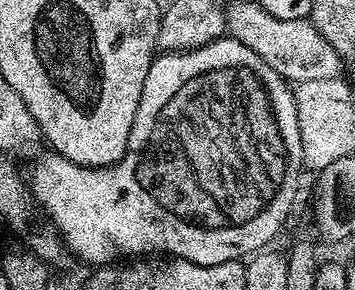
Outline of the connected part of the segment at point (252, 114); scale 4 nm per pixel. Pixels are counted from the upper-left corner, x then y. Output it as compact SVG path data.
M224 35L208 45L200 45L186 51L163 51L151 62L149 75L145 75L145 87L141 91L137 115L133 119L127 154L116 165L90 169L73 163L54 151L44 152L32 165L35 166L32 167L31 173L29 172L29 184L31 192L35 195L36 206L42 212L43 209L47 212L44 213L46 220L59 228L59 234L76 258L80 262L88 261L91 267L123 263L128 259L143 259L148 255L180 257L198 265L216 265L226 261L247 259L266 250L270 246L267 244L282 231L283 224L295 205L295 196L299 193L299 180L302 179L303 173L305 174L295 91L285 78L277 75L273 67L269 67L269 63L265 63L265 59L261 59L261 55L257 55L257 51L245 47L245 43L235 40L230 35Z

